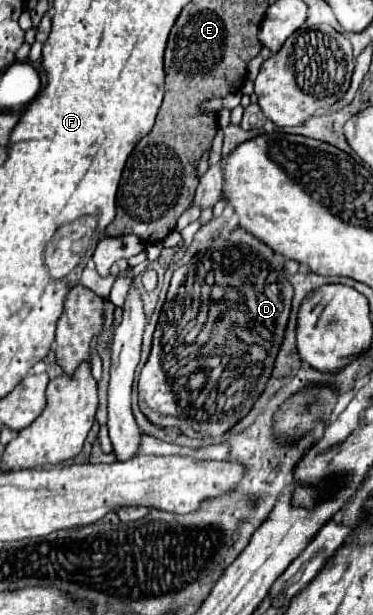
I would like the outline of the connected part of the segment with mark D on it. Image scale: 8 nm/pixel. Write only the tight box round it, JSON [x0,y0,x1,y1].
[138,227,294,437]

